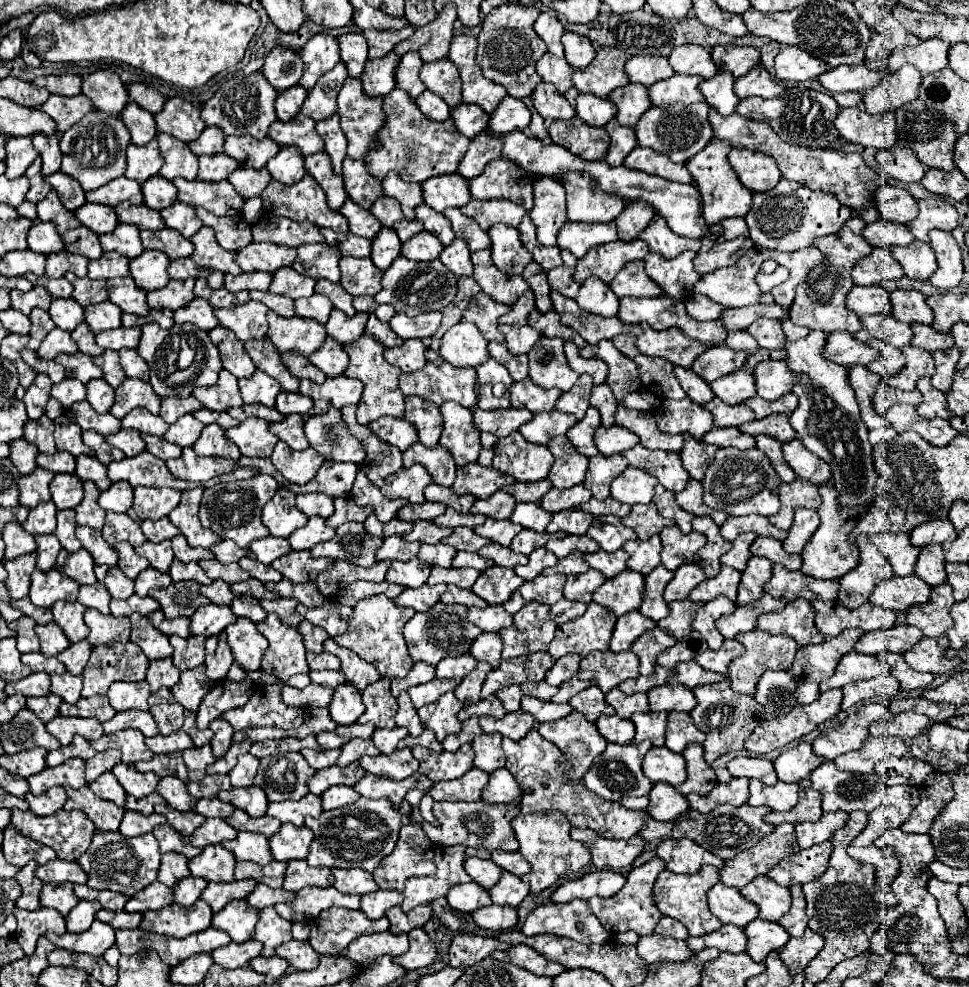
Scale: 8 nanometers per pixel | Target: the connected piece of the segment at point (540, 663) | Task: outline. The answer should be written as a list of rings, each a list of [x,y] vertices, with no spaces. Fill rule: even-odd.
[[[547,651],[501,661],[501,665],[487,675],[481,689],[481,697],[489,697],[507,685],[515,685],[515,683],[519,685],[525,681],[543,681],[551,667],[553,667],[553,659]]]

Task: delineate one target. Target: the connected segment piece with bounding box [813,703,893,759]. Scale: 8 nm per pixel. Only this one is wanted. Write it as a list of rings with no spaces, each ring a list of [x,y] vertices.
[[[867,703],[853,711],[839,727],[825,727],[813,741],[813,751],[825,759],[835,759],[841,753],[859,749],[869,735],[869,725],[881,719],[887,721],[891,715],[891,709],[883,703]]]

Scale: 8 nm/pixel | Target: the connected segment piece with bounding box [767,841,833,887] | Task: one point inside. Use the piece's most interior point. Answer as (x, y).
(807, 865)

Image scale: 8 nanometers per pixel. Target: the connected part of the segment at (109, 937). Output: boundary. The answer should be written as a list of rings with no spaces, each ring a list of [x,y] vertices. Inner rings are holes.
[[[97,919],[85,933],[79,935],[65,933],[61,937],[55,933],[47,933],[45,937],[59,949],[67,949],[73,953],[89,953],[89,955],[103,955],[115,943],[115,931]]]

